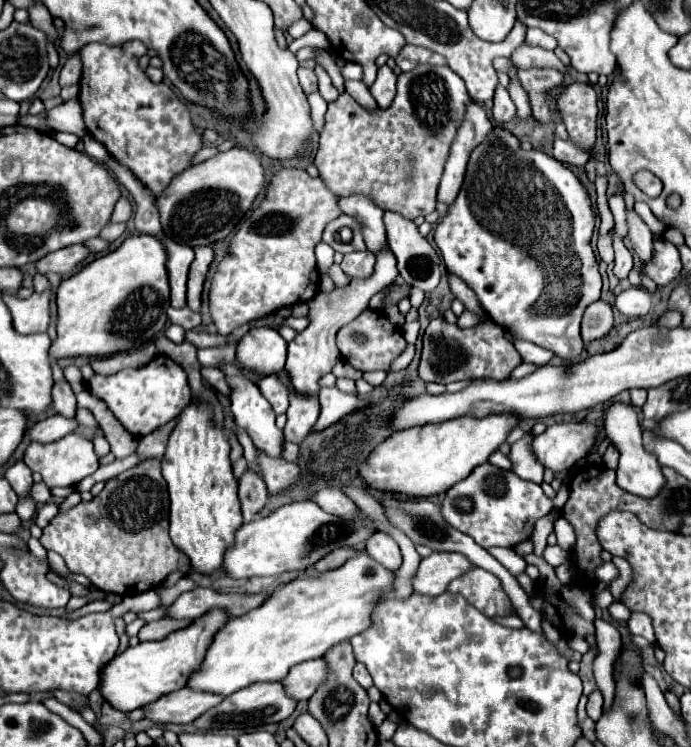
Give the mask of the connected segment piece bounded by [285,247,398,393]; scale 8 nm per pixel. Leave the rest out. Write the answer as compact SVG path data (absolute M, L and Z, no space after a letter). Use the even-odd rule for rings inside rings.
M382 247L382 251L376 253L376 267L374 267L370 277L354 279L350 285L346 285L342 289L334 289L332 293L318 293L308 303L308 307L310 307L310 311L308 311L310 323L304 331L299 332L288 343L287 347L285 369L290 373L290 381L292 381L294 389L298 389L302 393L318 393L318 389L320 389L318 379L324 373L330 373L332 367L336 365L336 361L340 359L340 351L338 351L336 345L336 334L338 329L342 327L342 323L346 323L344 319L358 317L368 307L370 297L376 295L378 291L382 291L384 287L388 287L396 277L398 277L396 257L390 251L390 247Z

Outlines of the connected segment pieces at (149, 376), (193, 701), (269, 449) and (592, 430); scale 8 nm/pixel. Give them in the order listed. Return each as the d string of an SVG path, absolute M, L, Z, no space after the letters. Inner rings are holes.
M156 355L146 367L140 369L126 369L110 377L94 375L88 381L88 389L108 405L108 409L124 425L126 431L142 437L172 421L192 397L186 381L186 371L166 355Z
M178 689L174 693L162 695L158 701L148 703L144 709L144 717L154 723L192 723L198 715L206 713L210 707L220 703L224 697L214 693L200 693L190 689Z
M226 365L226 367L222 367L222 371L226 371L226 377L230 379L230 387L232 387L232 395L230 395L232 407L230 407L230 411L232 411L234 419L236 419L236 425L242 427L242 429L252 437L252 441L254 441L254 445L256 445L258 449L262 449L262 451L268 453L268 455L282 457L280 453L282 453L284 435L282 435L282 431L276 427L276 423L274 423L274 417L276 417L276 415L274 415L270 403L262 397L258 385L250 383L234 365Z
M560 423L534 437L532 449L544 467L568 471L574 463L592 453L598 433L594 423Z

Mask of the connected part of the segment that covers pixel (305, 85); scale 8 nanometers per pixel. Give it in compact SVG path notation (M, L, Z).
M300 67L298 69L298 79L300 79L300 85L304 89L304 93L312 93L318 89L316 85L316 75L312 69L306 69L306 67Z

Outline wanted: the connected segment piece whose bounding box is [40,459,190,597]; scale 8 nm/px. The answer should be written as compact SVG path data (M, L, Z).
M144 459L122 475L106 481L106 487L92 501L82 501L58 515L44 527L40 543L64 557L72 573L86 575L92 585L114 595L138 595L158 587L174 569L188 573L190 559L184 555L168 535L168 491L160 473L158 459Z

